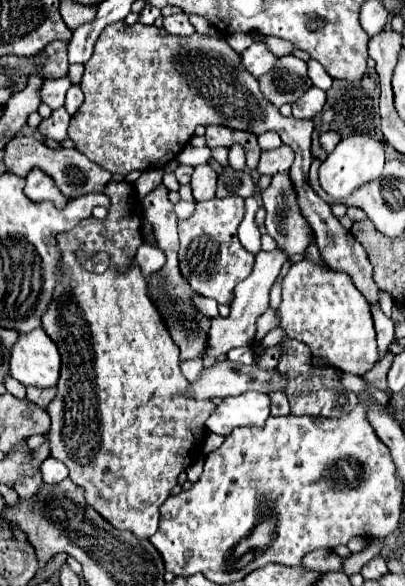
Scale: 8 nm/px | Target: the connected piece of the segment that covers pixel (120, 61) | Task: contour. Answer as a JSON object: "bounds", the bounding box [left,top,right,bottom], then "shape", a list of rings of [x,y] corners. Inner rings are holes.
{"bounds":[68,21,378,301],"shape":[[[124,21],[112,23],[100,33],[80,87],[84,91],[84,103],[70,121],[68,139],[80,153],[110,173],[126,175],[132,169],[146,171],[164,167],[176,159],[198,125],[226,125],[254,135],[274,129],[296,153],[290,179],[302,215],[314,231],[320,255],[334,269],[350,273],[354,285],[368,301],[378,301],[378,287],[372,281],[372,265],[364,247],[342,227],[332,215],[330,205],[322,201],[308,183],[312,121],[282,117],[280,111],[262,97],[256,77],[240,65],[240,55],[224,37],[200,33],[176,37],[166,33],[164,27],[158,29],[142,23],[126,25]]]}

